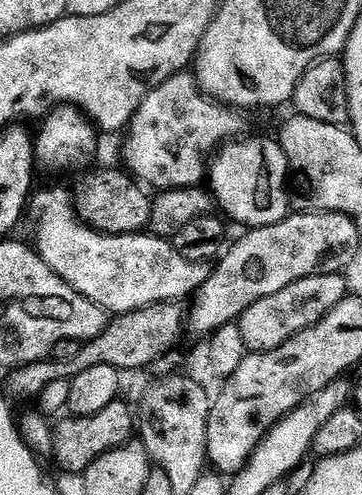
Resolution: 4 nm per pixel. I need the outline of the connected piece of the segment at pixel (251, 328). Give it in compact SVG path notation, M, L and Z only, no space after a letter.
M341 273L314 274L311 278L296 280L296 284L288 284L288 288L280 288L280 292L272 296L264 296L264 300L256 300L256 304L245 310L236 325L249 353L272 352L292 340L292 336L312 328L346 297L346 279Z

